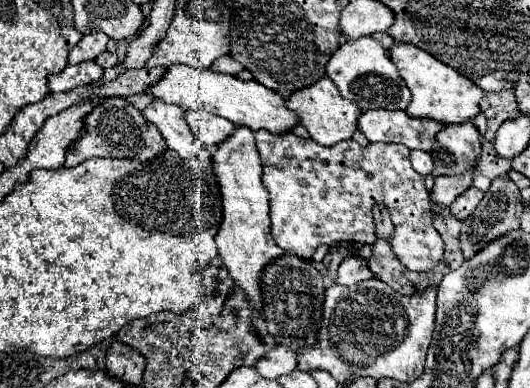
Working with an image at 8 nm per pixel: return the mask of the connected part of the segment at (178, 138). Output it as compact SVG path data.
M153 98L153 102L141 110L147 122L155 124L159 132L163 134L167 146L175 150L181 158L195 158L201 142L195 138L191 128L185 122L185 108L167 104L159 98Z

